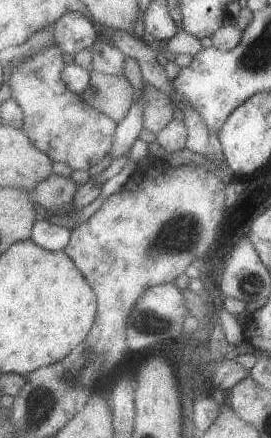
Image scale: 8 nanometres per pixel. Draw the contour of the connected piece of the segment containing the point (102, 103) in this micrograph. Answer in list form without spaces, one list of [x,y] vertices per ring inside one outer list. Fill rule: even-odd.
[[[92,70],[90,86],[82,96],[97,110],[112,117],[117,123],[127,118],[134,104],[132,82],[124,75],[109,75]]]

